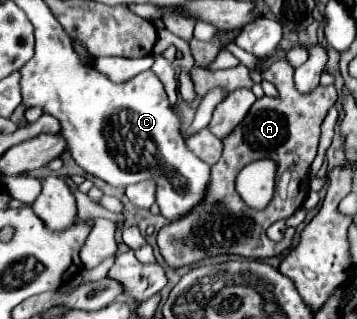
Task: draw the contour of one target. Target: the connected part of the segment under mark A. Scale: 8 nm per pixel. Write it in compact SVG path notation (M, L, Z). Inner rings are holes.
M282 58L272 62L262 78L272 82L280 96L278 98L260 98L250 108L248 116L238 124L238 128L224 140L224 154L212 168L212 182L206 194L206 200L190 212L190 216L170 222L158 232L158 248L164 256L166 264L172 268L180 268L186 264L196 264L210 256L242 256L242 258L268 258L282 254L294 238L294 228L286 230L280 242L272 242L266 236L266 228L282 218L290 218L300 204L304 202L308 190L308 168L316 156L320 126L326 118L328 110L336 104L336 88L334 86L318 86L310 94L300 94L294 88L294 68L292 64ZM308 138L308 150L306 150ZM268 156L278 164L278 190L270 206L262 212L248 208L238 200L234 192L234 176L250 162Z

